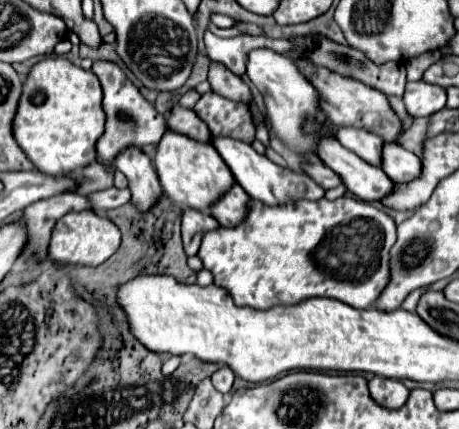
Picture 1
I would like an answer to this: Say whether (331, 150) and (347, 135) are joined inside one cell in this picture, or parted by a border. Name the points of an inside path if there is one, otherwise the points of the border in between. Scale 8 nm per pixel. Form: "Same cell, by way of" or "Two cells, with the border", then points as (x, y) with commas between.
Two cells, with the border (336, 138), (345, 149), (356, 153), (363, 161), (382, 168)

